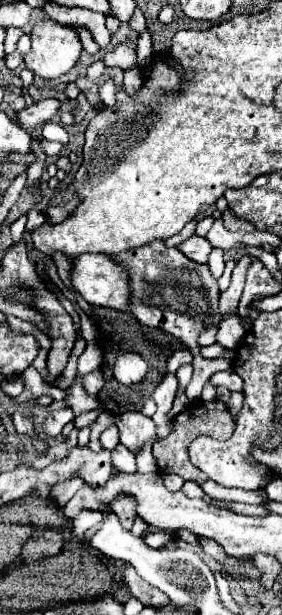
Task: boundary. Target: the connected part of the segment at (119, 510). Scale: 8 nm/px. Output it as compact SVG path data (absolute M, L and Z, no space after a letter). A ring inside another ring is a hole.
M117 495L117 499L113 499L113 503L111 503L111 511L113 513L117 513L119 515L119 519L121 519L121 523L123 523L123 527L125 529L131 529L131 525L133 525L133 521L135 521L135 503L133 503L133 499L129 499L127 495Z

